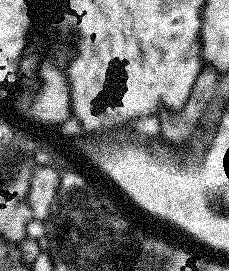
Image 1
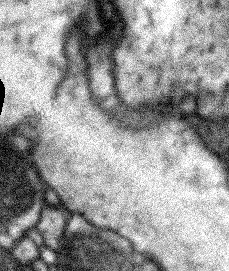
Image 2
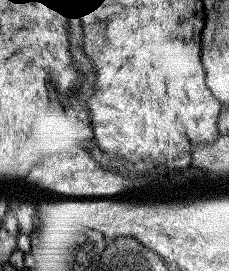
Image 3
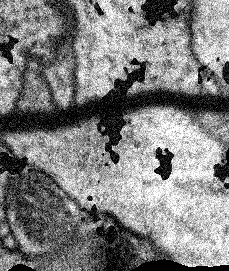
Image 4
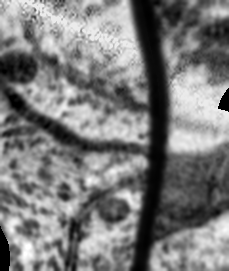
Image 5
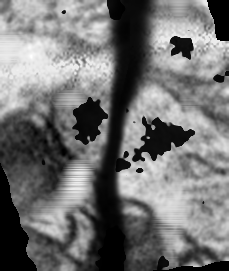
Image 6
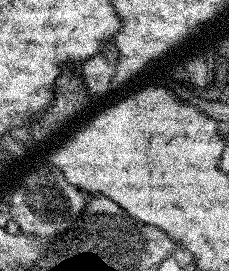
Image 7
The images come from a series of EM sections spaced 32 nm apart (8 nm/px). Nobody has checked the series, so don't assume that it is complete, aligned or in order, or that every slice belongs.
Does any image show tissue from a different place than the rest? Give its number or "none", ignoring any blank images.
5

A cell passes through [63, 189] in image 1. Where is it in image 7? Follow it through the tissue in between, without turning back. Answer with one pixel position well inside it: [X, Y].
[44, 200]

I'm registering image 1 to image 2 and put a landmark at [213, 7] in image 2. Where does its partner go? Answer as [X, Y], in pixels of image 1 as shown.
[158, 23]

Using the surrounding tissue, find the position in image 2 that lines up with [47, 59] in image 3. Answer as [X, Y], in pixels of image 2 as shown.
[71, 19]

